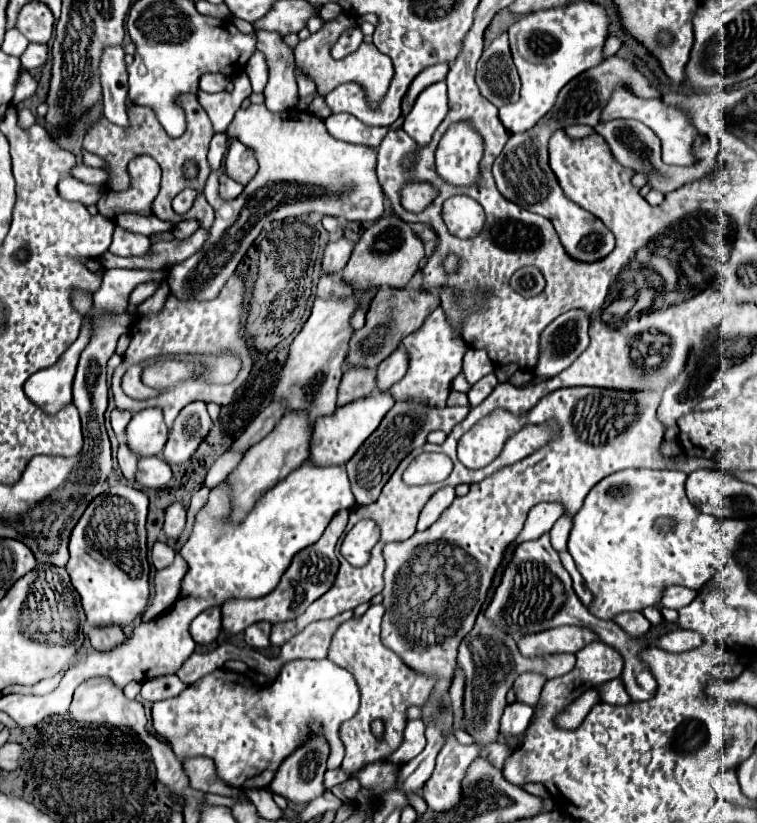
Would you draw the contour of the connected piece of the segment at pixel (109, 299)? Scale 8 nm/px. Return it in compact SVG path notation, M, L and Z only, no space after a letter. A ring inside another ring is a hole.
M111 269L105 271L101 289L93 295L97 313L123 313L129 293L145 281L163 279L163 271L141 271L141 269Z

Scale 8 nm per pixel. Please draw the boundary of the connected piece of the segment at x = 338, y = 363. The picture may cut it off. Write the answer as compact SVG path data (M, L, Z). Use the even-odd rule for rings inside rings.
M331 297L327 301L315 301L309 319L289 345L289 357L281 369L281 377L277 379L273 401L285 401L285 405L289 405L289 411L307 411L309 425L313 425L317 417L331 415L337 409L337 387L345 369L343 365L349 351L349 339L353 333L349 319L357 307L359 305L355 297Z

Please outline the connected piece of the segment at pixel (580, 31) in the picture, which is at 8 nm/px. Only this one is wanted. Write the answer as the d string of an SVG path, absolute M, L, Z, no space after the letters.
M573 3L567 7L529 13L509 27L509 45L515 65L525 85L525 111L499 111L501 123L511 133L523 133L537 125L555 105L559 89L579 73L603 61L603 43L607 39L609 17L597 3Z

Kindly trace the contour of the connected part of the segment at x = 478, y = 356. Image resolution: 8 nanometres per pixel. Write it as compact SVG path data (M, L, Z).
M469 349L467 355L463 357L463 373L465 373L469 385L475 385L487 373L493 373L493 363L491 363L487 351Z

